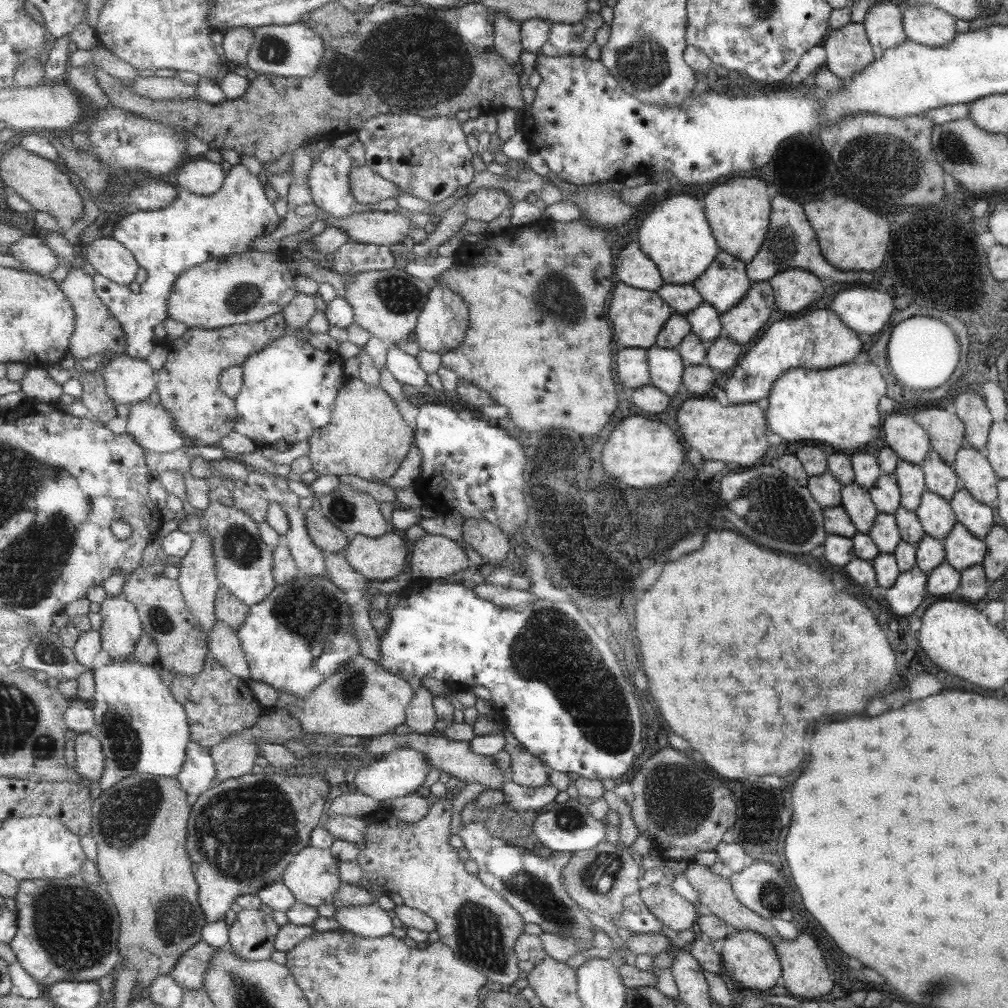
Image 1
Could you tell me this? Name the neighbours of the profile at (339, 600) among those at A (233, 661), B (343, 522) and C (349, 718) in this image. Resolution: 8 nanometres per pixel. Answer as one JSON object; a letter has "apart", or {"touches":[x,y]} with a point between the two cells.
{"A":{"touches":[245,654]},"B":"apart","C":{"touches":[319,683]}}

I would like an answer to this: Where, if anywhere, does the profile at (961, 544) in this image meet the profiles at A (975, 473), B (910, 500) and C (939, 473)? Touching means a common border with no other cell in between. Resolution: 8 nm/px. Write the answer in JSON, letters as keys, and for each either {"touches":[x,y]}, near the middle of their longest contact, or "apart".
{"A":"apart","B":"apart","C":"apart"}

